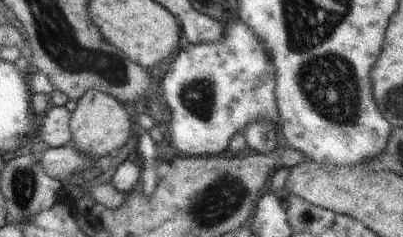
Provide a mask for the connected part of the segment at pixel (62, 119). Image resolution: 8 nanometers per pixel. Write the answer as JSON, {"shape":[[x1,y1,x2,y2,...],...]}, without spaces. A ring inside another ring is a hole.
{"shape":[[54,106,46,112,38,141,45,147,58,148,72,143,70,117,72,112,65,106]]}

